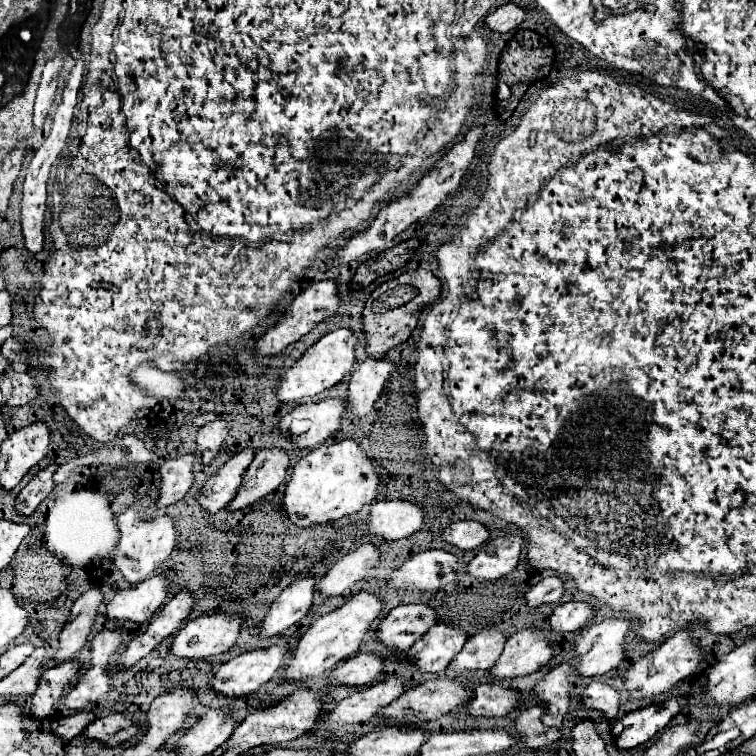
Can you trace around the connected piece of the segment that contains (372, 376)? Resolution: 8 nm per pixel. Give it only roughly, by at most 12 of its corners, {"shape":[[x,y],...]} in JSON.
{"shape":[[368,358],[352,370],[352,416],[374,406],[396,362]]}

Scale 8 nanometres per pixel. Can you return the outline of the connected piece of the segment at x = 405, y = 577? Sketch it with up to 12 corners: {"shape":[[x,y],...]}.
{"shape":[[426,550],[390,574],[398,590],[436,590],[456,580],[460,558]]}

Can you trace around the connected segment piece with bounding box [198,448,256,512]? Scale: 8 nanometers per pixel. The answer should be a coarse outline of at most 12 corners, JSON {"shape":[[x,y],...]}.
{"shape":[[254,448],[236,452],[204,484],[200,506],[218,512],[228,506]]}

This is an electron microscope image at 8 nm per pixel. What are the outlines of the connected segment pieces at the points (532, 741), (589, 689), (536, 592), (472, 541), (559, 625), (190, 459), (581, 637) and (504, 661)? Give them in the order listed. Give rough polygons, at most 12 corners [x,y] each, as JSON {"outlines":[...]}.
{"outlines":[[[544,704],[526,708],[516,730],[528,748],[544,748],[562,738],[560,728],[542,722]],[[600,680],[580,692],[586,708],[610,720],[618,716],[620,692]],[[548,576],[526,592],[528,606],[556,604],[564,580]],[[460,520],[444,530],[444,540],[474,550],[490,540],[476,520]],[[564,602],[554,608],[550,626],[576,632],[596,616],[588,602]],[[184,454],[160,468],[156,506],[182,500],[194,484],[200,454]],[[630,618],[586,626],[574,640],[582,676],[626,658]],[[524,628],[506,640],[490,672],[526,676],[546,666],[554,644]]]}

